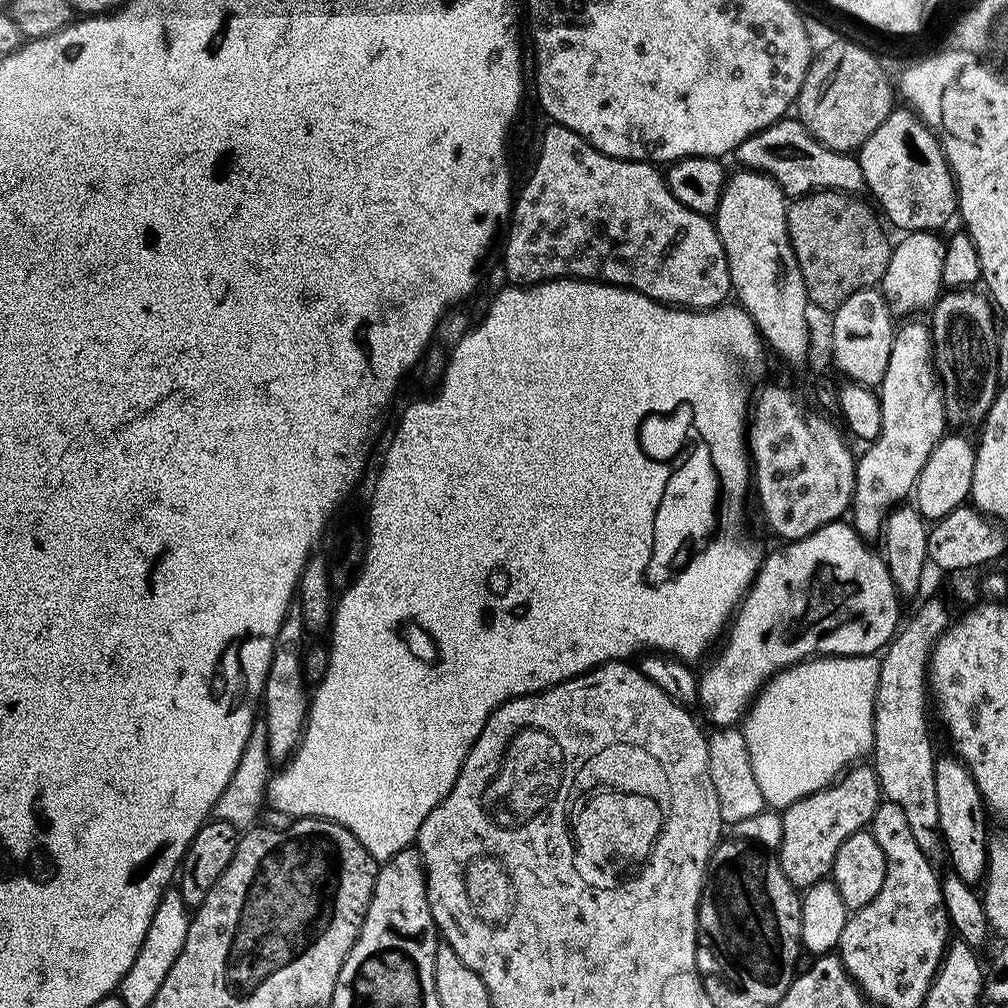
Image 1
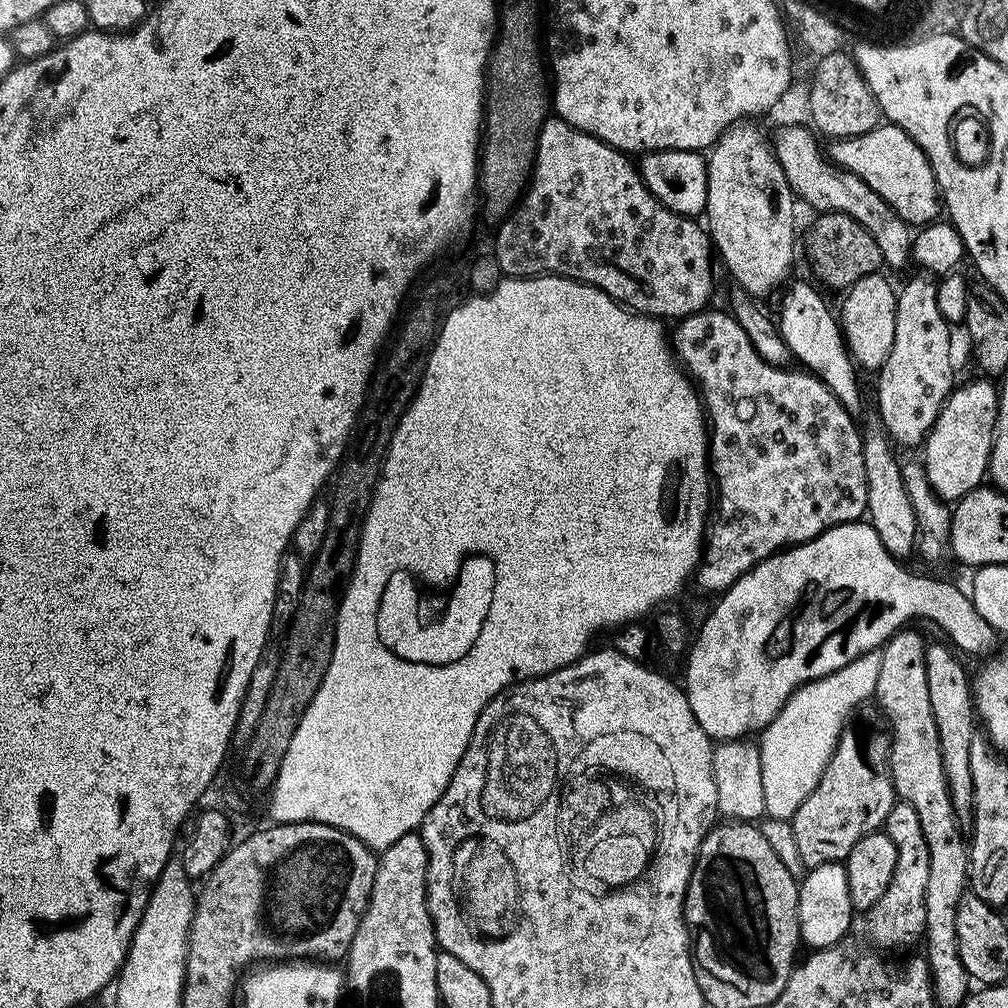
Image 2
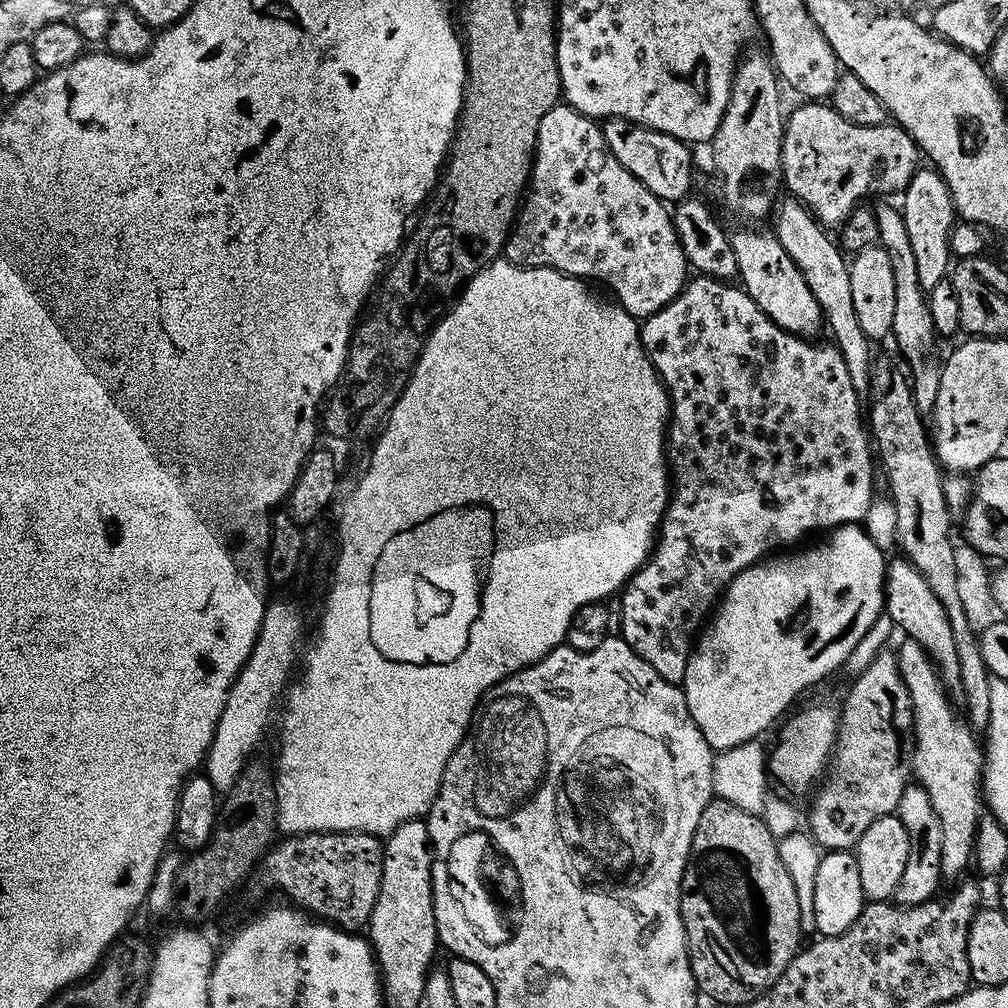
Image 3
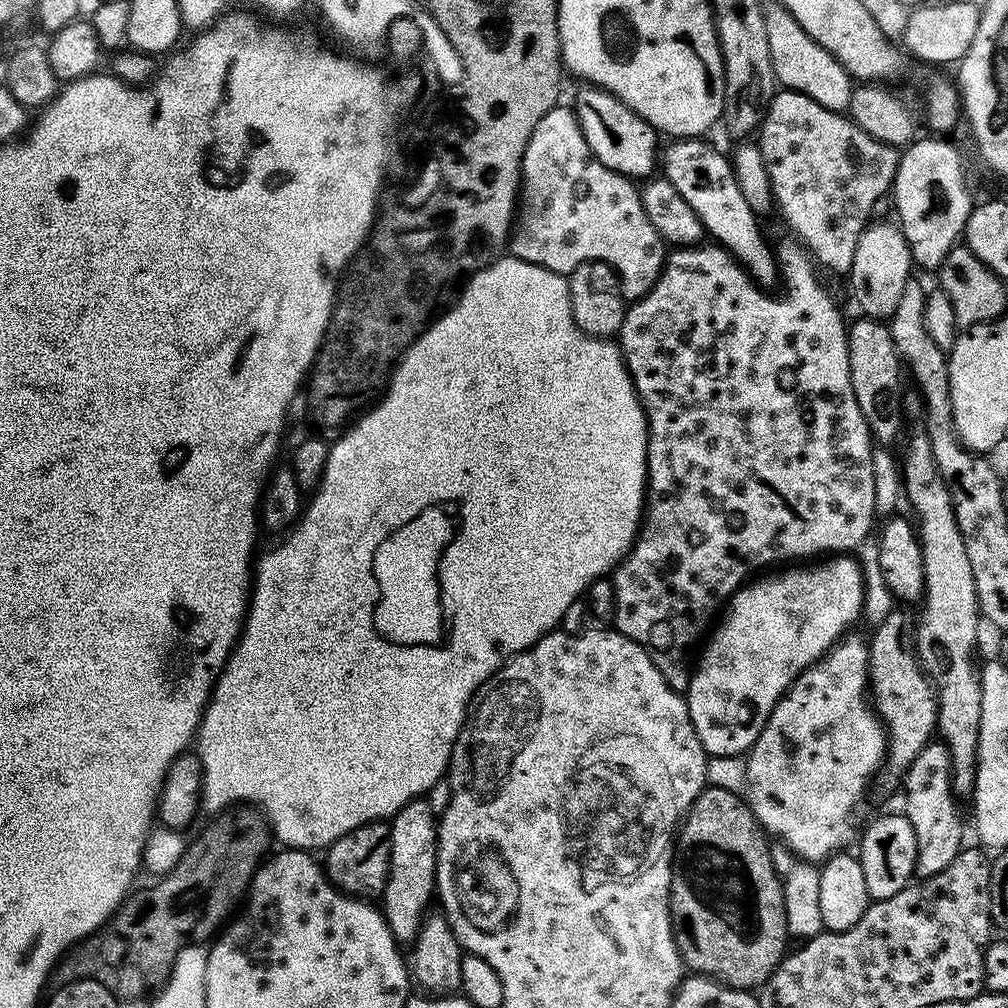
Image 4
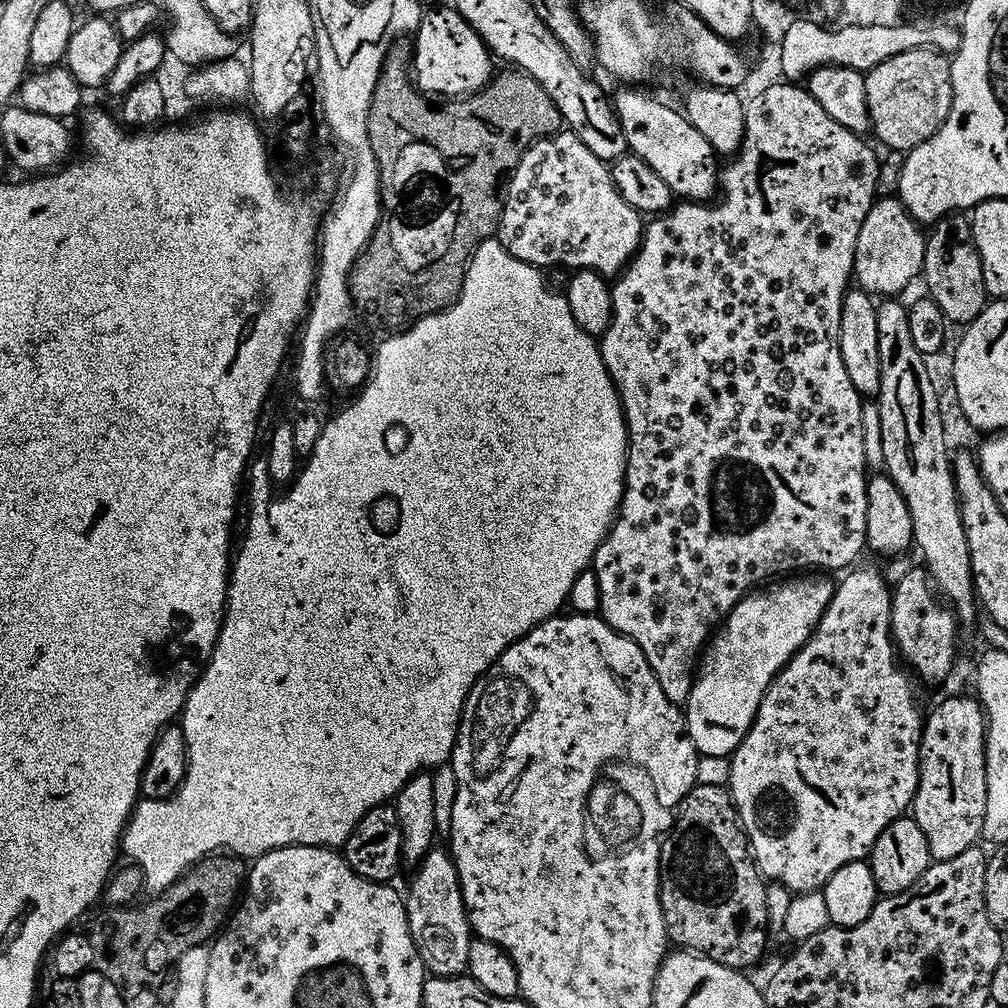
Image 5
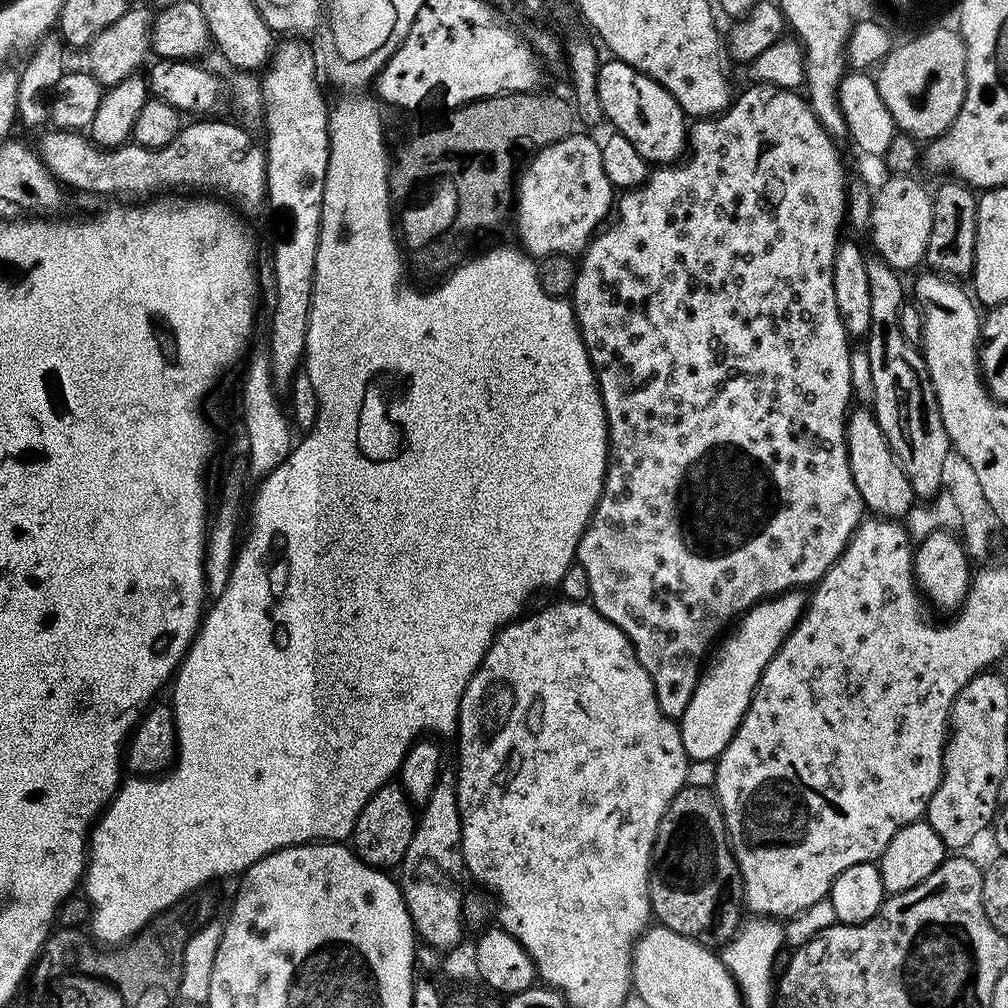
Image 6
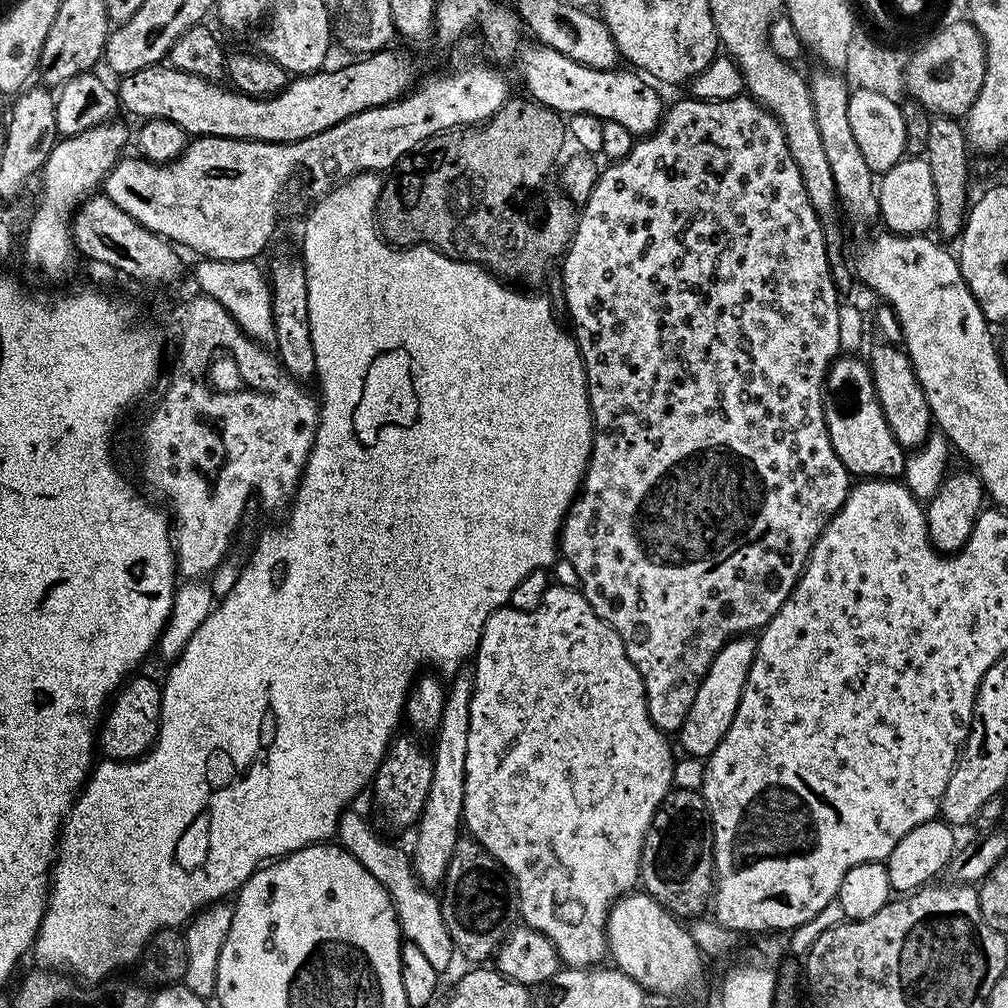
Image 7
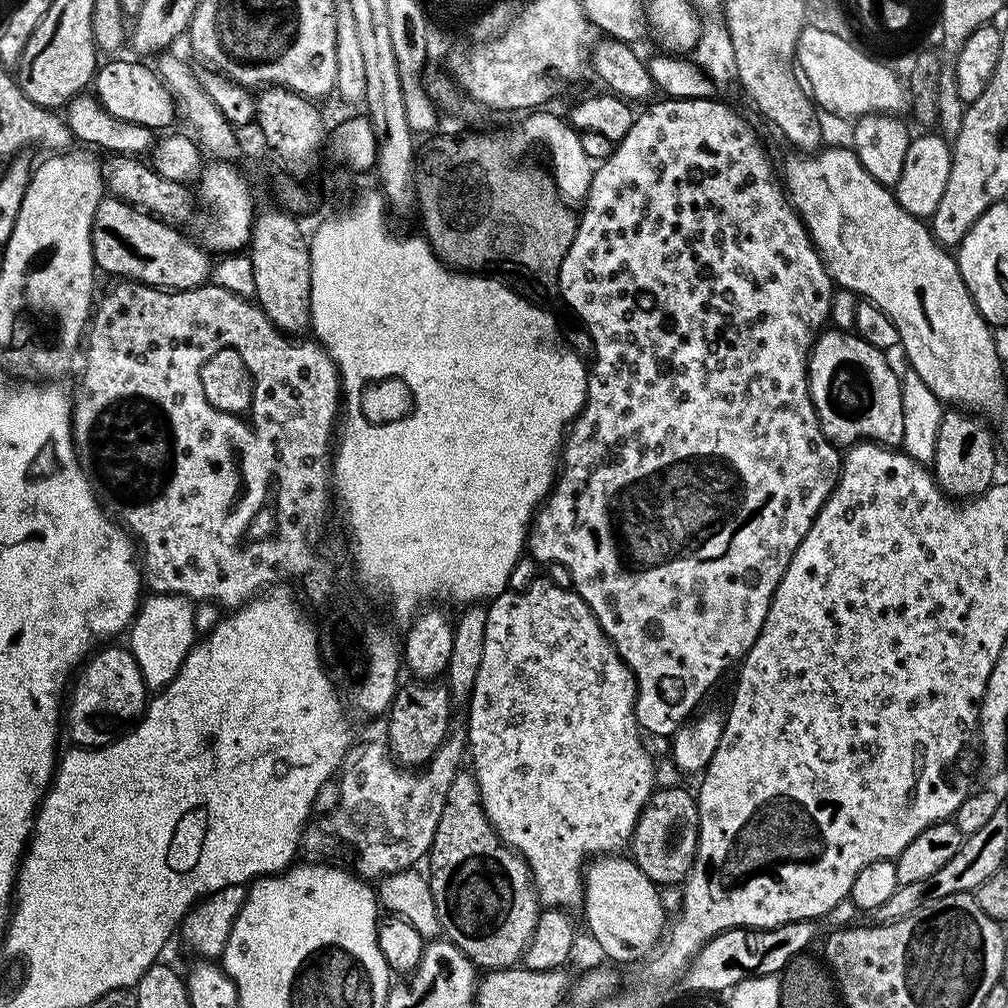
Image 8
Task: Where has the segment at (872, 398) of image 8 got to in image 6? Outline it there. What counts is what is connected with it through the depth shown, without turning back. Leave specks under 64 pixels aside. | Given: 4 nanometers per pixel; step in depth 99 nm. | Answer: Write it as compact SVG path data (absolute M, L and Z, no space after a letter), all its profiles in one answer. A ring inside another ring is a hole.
M856 406L848 413L848 423L844 429L848 439L848 461L854 486L862 498L865 509L876 518L904 518L917 503L918 497L906 478L906 470L890 450L886 434L878 426L875 415L867 407Z

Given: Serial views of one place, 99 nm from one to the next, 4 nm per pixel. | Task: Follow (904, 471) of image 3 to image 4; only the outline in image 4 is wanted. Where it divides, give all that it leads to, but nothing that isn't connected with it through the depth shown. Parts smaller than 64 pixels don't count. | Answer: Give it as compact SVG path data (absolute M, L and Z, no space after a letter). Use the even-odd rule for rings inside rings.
M859 317L848 328L848 357L850 358L851 386L858 401L859 409L867 419L869 432L873 439L882 446L890 446L899 441L903 426L904 415L902 409L902 387L900 388L900 372L902 376L902 361L893 345L892 336L883 321L873 320L872 317Z

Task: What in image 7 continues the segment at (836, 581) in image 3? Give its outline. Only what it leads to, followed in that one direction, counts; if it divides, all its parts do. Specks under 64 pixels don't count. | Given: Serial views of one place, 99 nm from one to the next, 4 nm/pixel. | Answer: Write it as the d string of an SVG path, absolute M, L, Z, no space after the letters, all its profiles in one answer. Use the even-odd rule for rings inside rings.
M741 634L724 643L722 650L718 650L714 662L710 662L710 670L706 670L698 686L698 694L694 694L690 714L686 714L686 722L678 733L680 744L689 757L708 757L726 734L732 715L736 713L755 653L756 640L751 635Z

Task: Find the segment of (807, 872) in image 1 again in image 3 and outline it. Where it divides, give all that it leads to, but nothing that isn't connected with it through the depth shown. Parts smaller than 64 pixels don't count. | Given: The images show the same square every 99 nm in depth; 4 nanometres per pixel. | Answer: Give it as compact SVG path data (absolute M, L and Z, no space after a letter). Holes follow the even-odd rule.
M895 651L880 652L844 696L844 709L838 712L836 746L808 812L807 831L821 849L855 849L870 822L895 813L898 798L913 775L913 747L910 694L900 677Z

